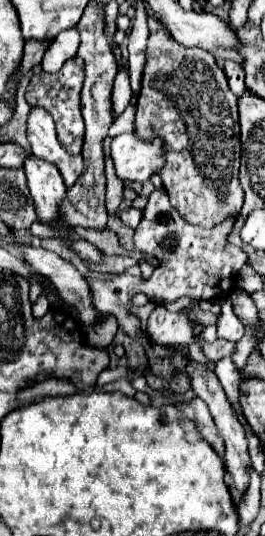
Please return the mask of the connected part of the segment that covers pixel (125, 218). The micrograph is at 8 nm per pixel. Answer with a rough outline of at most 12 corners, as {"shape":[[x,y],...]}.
{"shape":[[123,209],[119,211],[119,219],[137,227],[143,219],[141,209]]}

